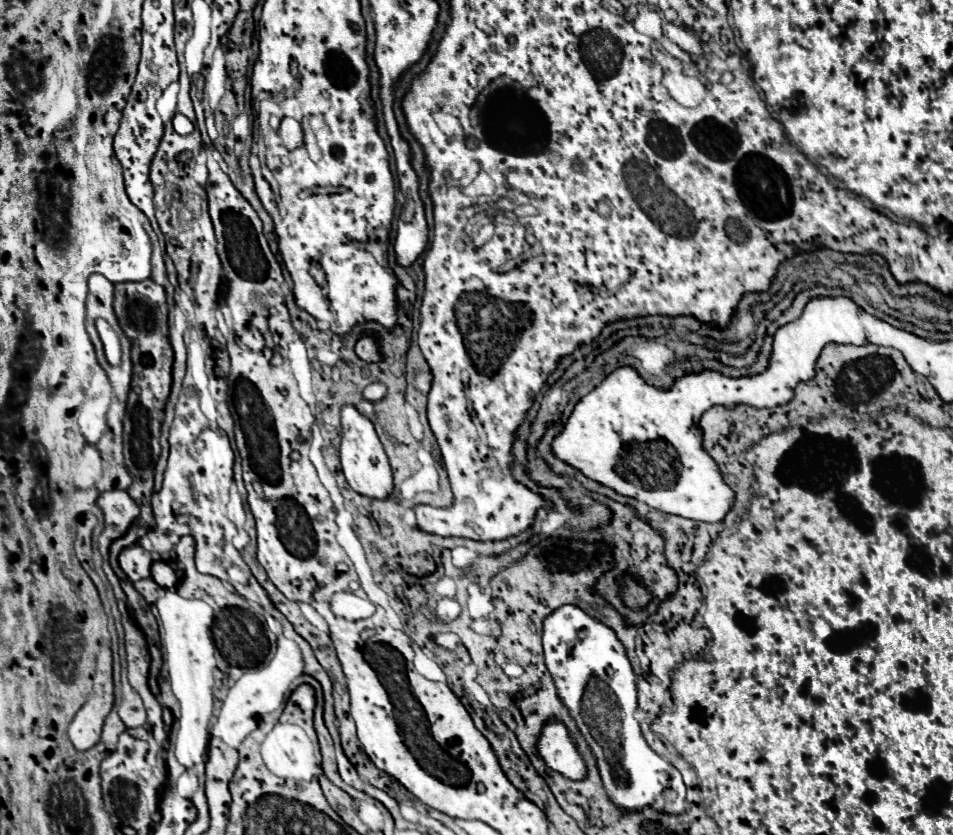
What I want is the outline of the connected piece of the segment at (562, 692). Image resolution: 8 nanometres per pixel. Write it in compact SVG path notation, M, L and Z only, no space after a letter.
M566 604L546 616L542 640L546 664L556 682L558 696L564 700L574 720L580 722L580 732L586 732L584 736L598 758L604 788L614 804L626 810L650 806L670 814L684 812L686 786L680 772L650 750L634 718L638 706L638 676L616 632L588 616L582 608Z

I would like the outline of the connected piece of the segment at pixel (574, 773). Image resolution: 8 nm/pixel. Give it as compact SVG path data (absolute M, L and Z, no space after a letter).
M548 720L536 742L536 750L544 764L570 780L584 780L586 764L580 756L570 730L560 720Z

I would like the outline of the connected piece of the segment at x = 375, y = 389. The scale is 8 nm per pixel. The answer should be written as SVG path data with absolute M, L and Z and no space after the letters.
M379 381L373 382L366 386L366 400L368 402L378 402L384 398L384 392L386 392L386 386Z

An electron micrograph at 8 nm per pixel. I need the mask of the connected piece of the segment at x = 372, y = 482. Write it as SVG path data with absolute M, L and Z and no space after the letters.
M354 406L342 408L342 446L340 446L340 458L342 458L342 470L352 490L364 496L372 498L386 498L392 492L392 472L388 458L384 454L384 448L374 432L372 422L362 416Z

